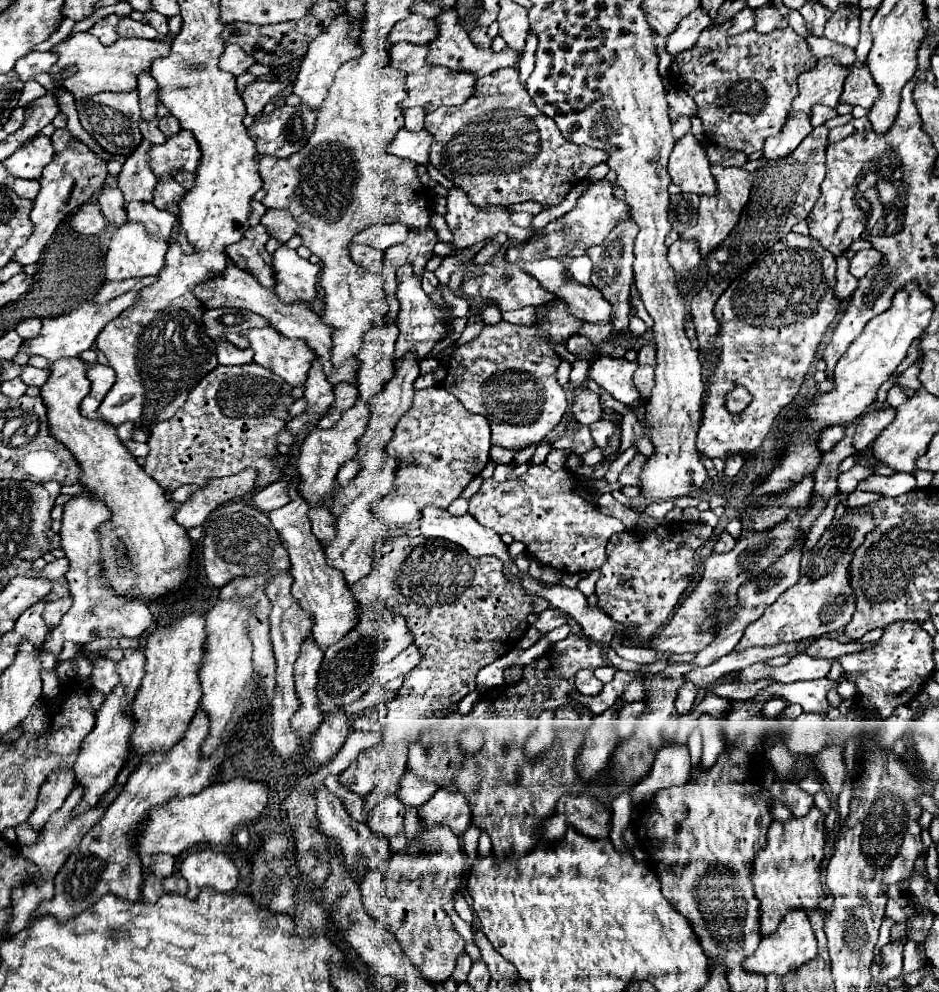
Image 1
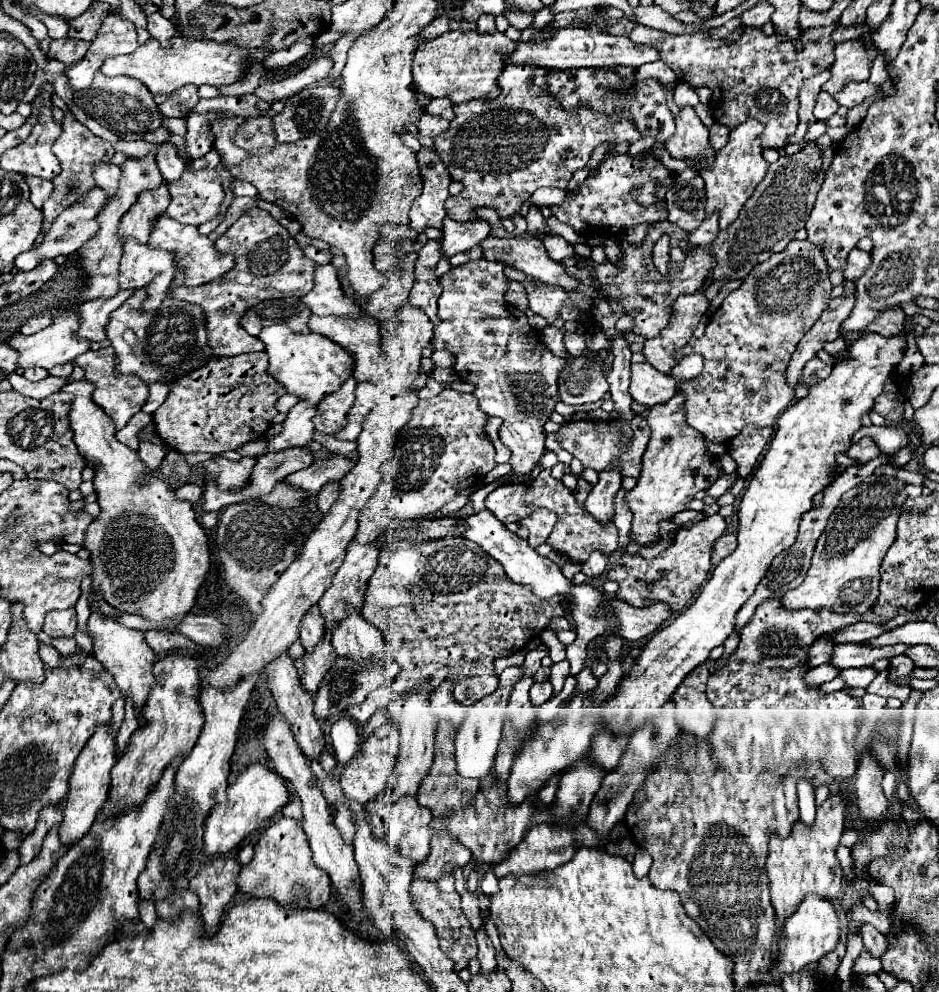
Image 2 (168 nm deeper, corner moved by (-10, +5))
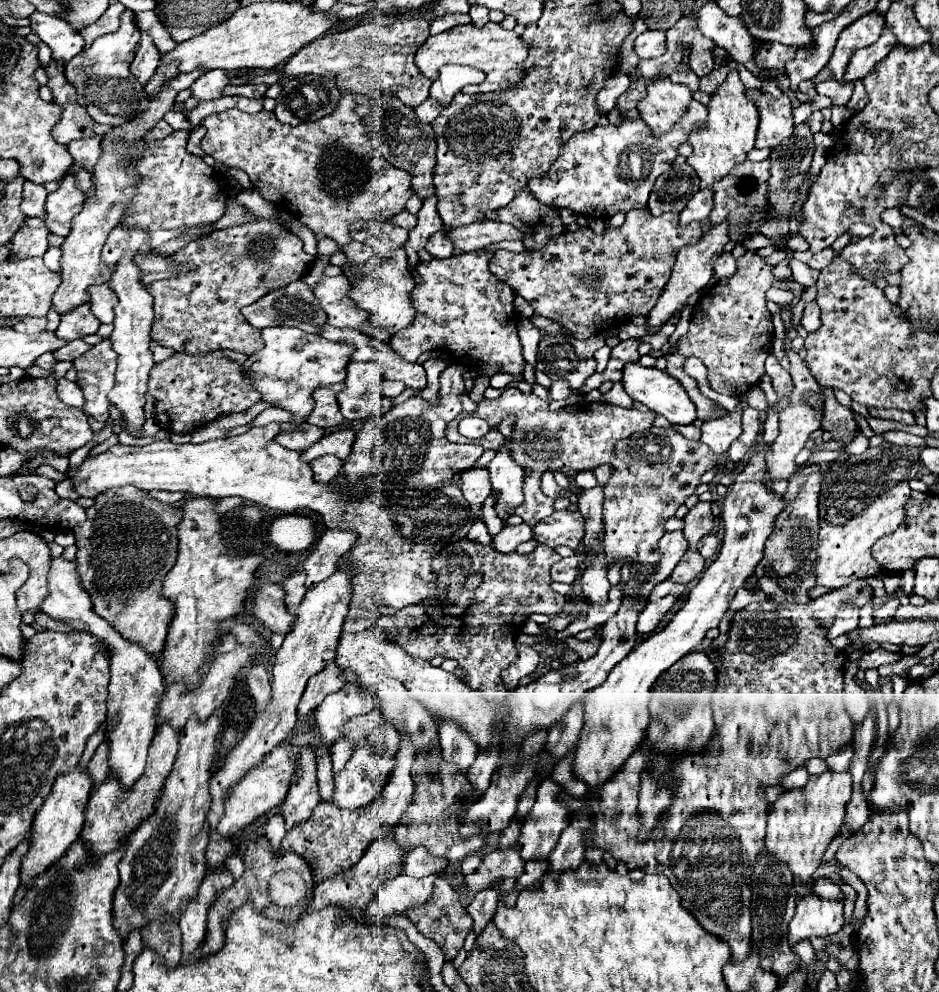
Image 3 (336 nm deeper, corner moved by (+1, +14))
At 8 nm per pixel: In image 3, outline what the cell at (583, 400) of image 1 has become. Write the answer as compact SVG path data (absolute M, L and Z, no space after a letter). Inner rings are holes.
M546 336L540 340L540 368L548 376L556 374L556 380L570 382L570 388L578 392L582 384L596 372L594 352L606 342L602 336L590 336L586 340L570 336Z

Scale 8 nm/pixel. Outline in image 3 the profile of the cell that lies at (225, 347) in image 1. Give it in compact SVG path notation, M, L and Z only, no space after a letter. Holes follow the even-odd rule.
M244 190L236 196L236 200L248 210L248 214L254 218L242 226L214 230L202 238L192 240L188 246L178 250L172 258L176 262L182 262L190 268L186 276L180 278L168 278L158 280L148 286L150 294L154 296L154 324L152 324L152 338L160 346L174 348L176 352L186 354L204 354L214 352L220 348L230 348L236 352L246 352L248 356L262 348L260 330L250 326L240 310L264 294L268 294L274 288L284 288L294 280L300 280L304 272L308 270L310 262L314 262L314 256L306 254L302 250L302 240L294 236L290 230L284 230L276 222L276 208L268 200L264 200L256 190Z

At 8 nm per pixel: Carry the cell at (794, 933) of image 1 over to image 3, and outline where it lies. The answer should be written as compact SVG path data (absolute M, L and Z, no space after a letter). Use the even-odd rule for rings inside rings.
M818 894L800 898L796 914L788 926L788 942L796 946L802 940L826 938L842 928L842 902L828 900Z

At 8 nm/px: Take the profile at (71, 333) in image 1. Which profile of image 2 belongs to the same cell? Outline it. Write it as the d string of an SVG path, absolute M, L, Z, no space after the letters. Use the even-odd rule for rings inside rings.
M71 313L69 317L55 317L53 319L53 325L35 333L35 335L21 335L17 333L15 337L9 339L9 345L13 349L19 351L19 359L17 359L17 365L21 369L31 369L31 367L45 367L45 369L51 369L55 365L63 365L63 363L69 363L69 361L75 361L79 355L83 355L85 351L89 351L89 341L75 335L79 329L79 321L77 321L77 313Z

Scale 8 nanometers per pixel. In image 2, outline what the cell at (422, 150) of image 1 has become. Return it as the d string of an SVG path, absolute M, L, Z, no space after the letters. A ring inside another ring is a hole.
M423 113L417 127L419 127L419 135L433 139L433 137L437 137L449 129L449 121L443 117L433 117L429 113Z

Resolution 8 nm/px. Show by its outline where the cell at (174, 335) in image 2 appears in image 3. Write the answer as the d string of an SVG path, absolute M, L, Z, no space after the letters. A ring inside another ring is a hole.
M100 284L100 286L90 288L90 304L92 304L92 314L102 324L112 322L112 310L116 306L116 294L108 288L108 284Z

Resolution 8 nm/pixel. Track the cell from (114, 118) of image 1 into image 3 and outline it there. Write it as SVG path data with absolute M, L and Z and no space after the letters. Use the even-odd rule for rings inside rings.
M126 10L120 16L120 28L116 32L96 38L84 54L80 52L64 68L66 80L76 88L76 104L86 108L86 112L98 124L122 126L124 122L134 120L148 108L148 96L144 92L144 86L130 74L130 64L126 58L122 58L126 46L118 50L118 44L138 44L138 38L140 34L134 26L134 14Z

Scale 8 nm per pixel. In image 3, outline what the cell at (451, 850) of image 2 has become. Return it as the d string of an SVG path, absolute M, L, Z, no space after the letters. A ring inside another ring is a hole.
M438 872L426 878L412 878L406 874L388 878L378 890L378 894L374 896L374 900L370 902L368 916L382 920L384 916L404 914L408 908L424 904L432 894L434 880L440 878L440 874L444 876L444 872Z

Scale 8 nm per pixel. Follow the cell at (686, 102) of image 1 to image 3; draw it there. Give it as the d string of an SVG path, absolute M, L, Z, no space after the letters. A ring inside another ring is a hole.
M678 66L678 68L670 74L670 80L672 80L674 84L686 84L692 92L698 90L698 82L700 82L700 78L698 78L690 68L686 68L686 66Z

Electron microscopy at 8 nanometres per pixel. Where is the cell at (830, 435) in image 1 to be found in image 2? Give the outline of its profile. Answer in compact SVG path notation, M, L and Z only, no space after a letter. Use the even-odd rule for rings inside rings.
M875 425L861 427L857 431L857 435L853 437L853 441L859 441L863 437L871 437L875 441L875 445L879 447L879 451L885 455L895 455L899 449L909 445L907 433L899 427L887 427L887 425L885 427L875 427Z

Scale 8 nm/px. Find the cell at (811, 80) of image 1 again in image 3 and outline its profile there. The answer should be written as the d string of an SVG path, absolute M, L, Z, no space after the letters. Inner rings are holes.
M870 12L868 16L862 16L860 20L852 22L840 34L840 38L836 42L836 48L834 48L834 54L832 54L830 62L828 62L830 72L838 80L844 78L844 72L848 68L848 60L852 58L852 54L858 48L870 46L870 44L874 44L880 38L882 26L884 26L884 16L880 16L878 12Z

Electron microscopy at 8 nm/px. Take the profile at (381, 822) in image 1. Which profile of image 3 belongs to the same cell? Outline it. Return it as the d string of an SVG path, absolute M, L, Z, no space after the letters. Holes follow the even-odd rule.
M416 846L404 856L404 872L408 876L416 876L416 878L428 876L428 874L438 872L440 868L446 868L446 866L448 866L446 858L432 856L424 846Z

